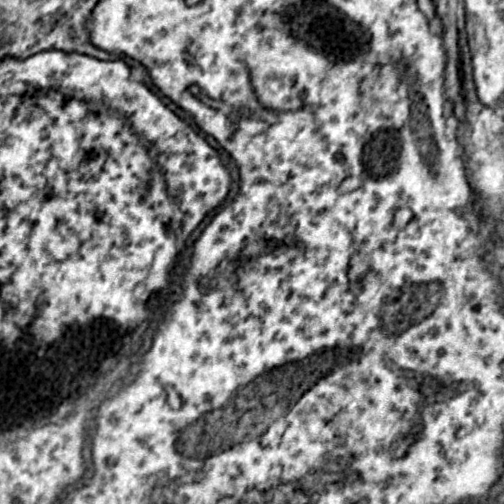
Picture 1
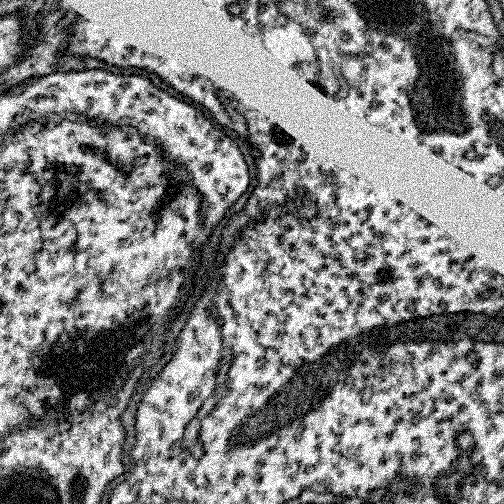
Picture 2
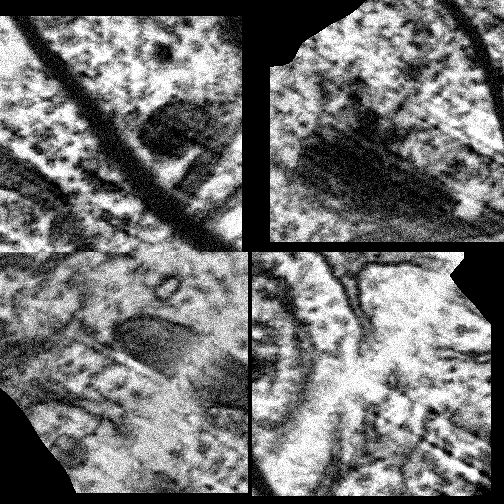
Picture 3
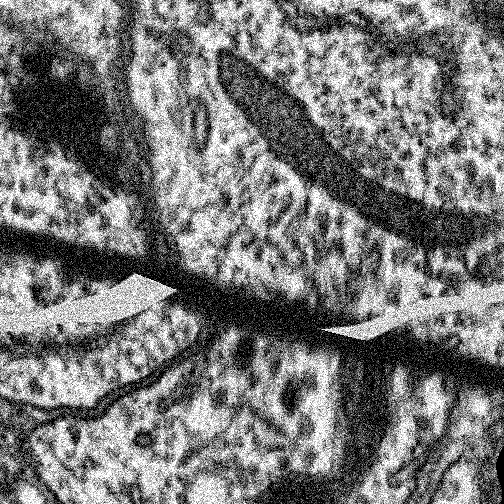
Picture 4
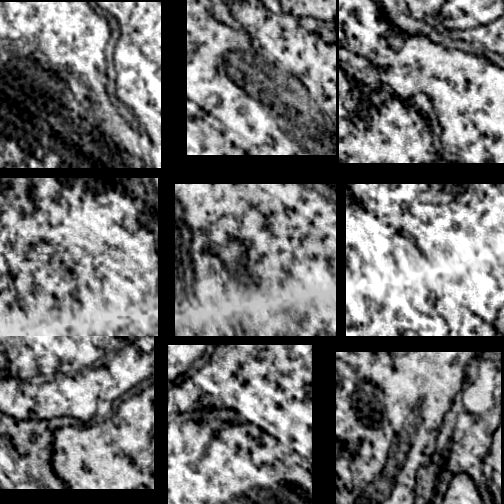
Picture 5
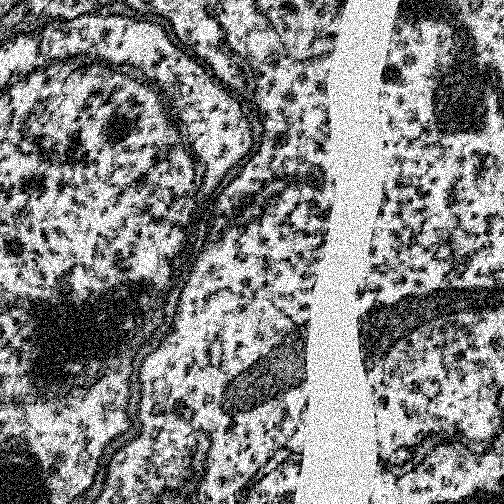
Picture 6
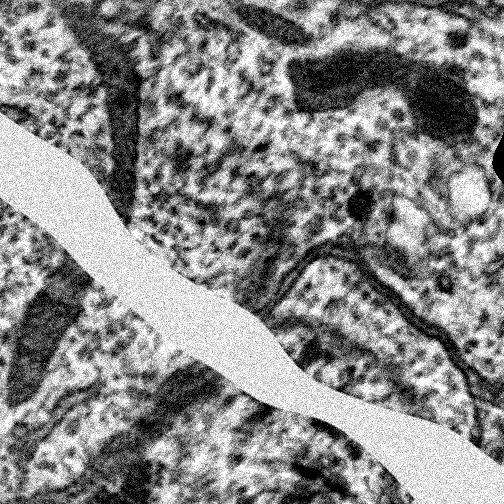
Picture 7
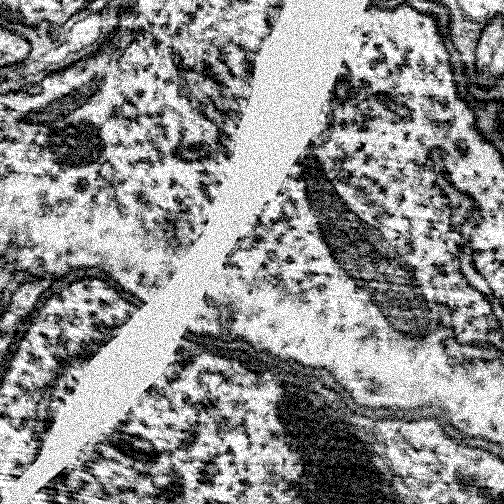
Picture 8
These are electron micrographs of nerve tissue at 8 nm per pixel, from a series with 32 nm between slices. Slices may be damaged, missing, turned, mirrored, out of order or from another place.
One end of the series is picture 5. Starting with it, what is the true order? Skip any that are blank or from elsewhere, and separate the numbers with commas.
5, 1, 8, 3, 6, 4, 7, 2

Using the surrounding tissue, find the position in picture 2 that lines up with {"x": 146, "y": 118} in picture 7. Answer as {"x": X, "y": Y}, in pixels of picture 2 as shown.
{"x": 430, "y": 307}

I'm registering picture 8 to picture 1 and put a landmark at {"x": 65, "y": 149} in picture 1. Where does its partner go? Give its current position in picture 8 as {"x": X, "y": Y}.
{"x": 119, "y": 474}

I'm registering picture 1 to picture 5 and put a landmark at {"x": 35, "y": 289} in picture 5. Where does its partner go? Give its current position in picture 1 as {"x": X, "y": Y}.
{"x": 58, "y": 213}

